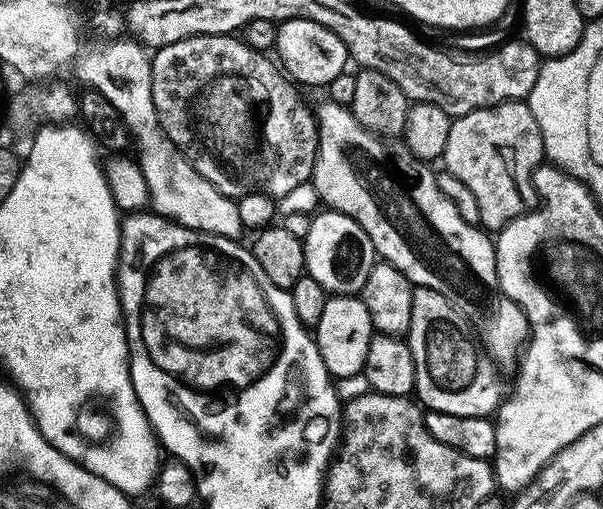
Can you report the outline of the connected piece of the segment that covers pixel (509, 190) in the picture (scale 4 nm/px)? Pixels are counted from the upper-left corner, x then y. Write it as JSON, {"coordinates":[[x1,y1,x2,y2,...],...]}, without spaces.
{"coordinates":[[517,100,499,102,497,106,453,118,442,166,474,192,480,226,488,232,499,232,506,223,536,209,538,199,532,177,545,158,538,120,534,120,534,112,530,112,527,101]]}

